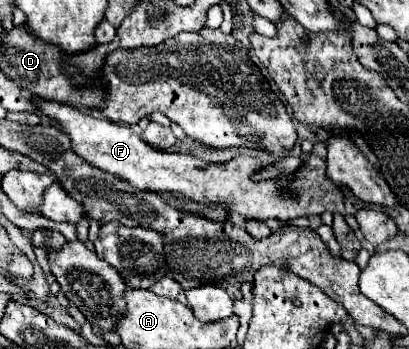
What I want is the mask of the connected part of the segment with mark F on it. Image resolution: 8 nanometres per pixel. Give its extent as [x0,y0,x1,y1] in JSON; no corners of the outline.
[34,99,372,221]

